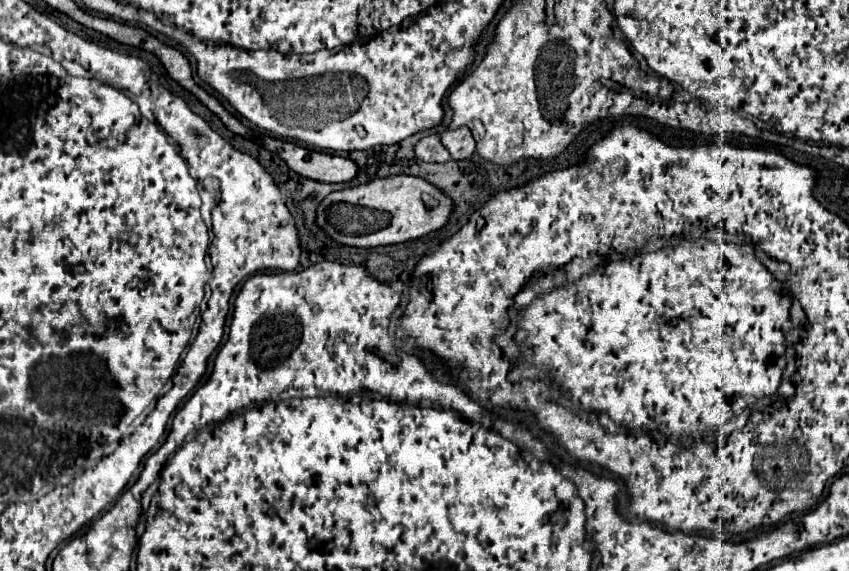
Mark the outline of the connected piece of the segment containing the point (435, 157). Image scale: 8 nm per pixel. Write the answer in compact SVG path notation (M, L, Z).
M431 134L415 144L415 156L423 162L447 162L449 150L441 142L441 134Z

